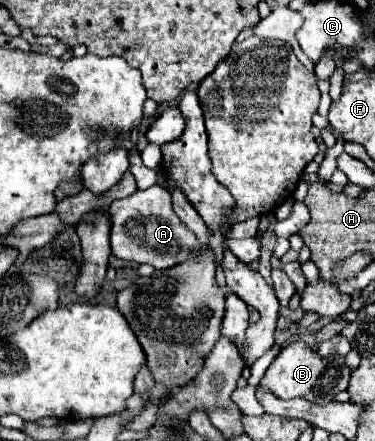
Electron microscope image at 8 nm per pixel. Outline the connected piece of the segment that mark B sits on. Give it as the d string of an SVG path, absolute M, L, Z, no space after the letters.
M297 340L277 354L277 358L267 368L261 386L273 390L273 394L277 394L279 398L305 398L317 404L327 404L335 398L335 394L347 390L349 376L351 368L345 364L345 356L331 354L325 358L315 352L307 342Z

